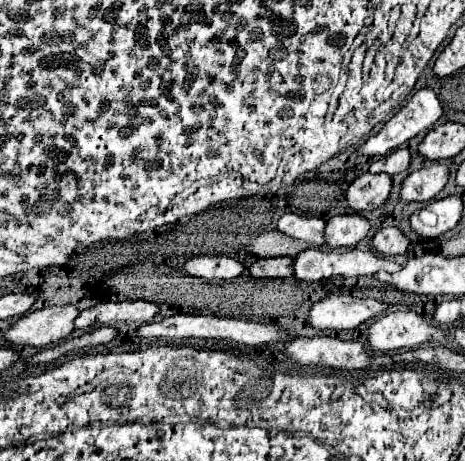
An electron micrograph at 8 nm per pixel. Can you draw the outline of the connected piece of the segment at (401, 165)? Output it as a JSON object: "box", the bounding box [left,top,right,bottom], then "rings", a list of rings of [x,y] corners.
{"box":[369,149,411,175],"rings":[[[395,149],[389,155],[373,161],[369,171],[371,173],[389,173],[389,175],[395,175],[395,173],[405,171],[409,167],[409,161],[411,161],[411,155],[409,155],[407,149]]]}

